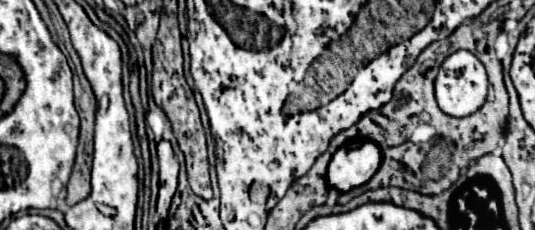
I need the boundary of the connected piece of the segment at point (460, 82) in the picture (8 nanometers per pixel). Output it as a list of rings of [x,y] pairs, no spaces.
[[[459,50],[459,52],[451,54],[439,68],[437,80],[434,82],[435,98],[439,108],[445,114],[463,118],[473,114],[484,104],[488,86],[488,76],[481,60],[467,50]]]

